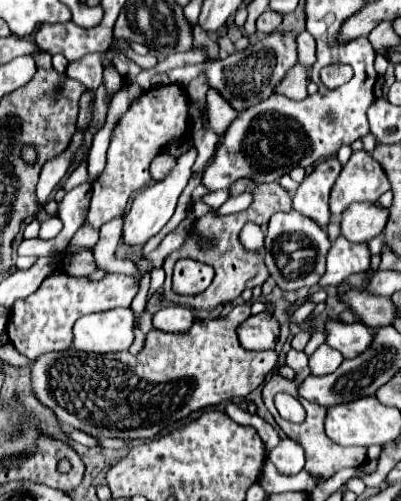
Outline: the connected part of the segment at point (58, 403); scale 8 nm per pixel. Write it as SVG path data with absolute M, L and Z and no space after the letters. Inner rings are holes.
M235 305L225 317L199 319L191 325L187 333L163 333L153 329L147 333L143 351L133 357L125 353L95 355L85 351L59 351L45 353L31 363L31 391L33 395L49 407L63 425L79 429L93 437L117 437L117 439L153 439L167 423L189 417L193 411L203 407L213 407L221 401L233 397L245 397L255 391L265 377L277 365L275 351L247 351L237 341L237 325L251 315L251 305ZM129 369L145 383L129 383Z

